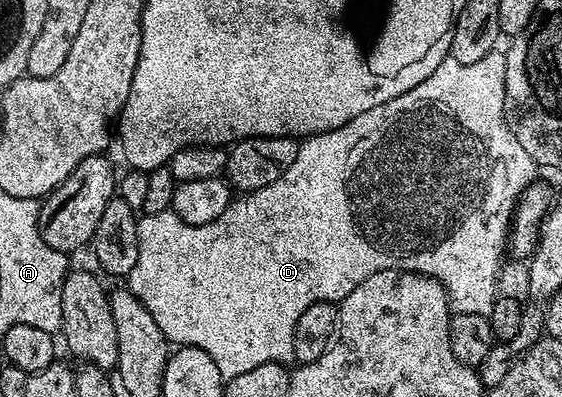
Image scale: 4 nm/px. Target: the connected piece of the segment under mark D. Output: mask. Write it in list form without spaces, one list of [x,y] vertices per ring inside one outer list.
[[[500,48],[482,56],[482,60],[474,60],[472,64],[464,64],[459,62],[457,58],[449,56],[445,58],[442,64],[438,64],[438,68],[434,68],[434,72],[430,72],[430,76],[426,76],[426,80],[422,80],[422,84],[410,88],[410,92],[402,92],[402,96],[394,96],[394,100],[386,100],[386,104],[378,104],[378,108],[370,108],[366,112],[362,112],[362,116],[354,116],[354,120],[350,120],[338,128],[327,130],[321,134],[309,134],[307,138],[300,142],[298,157],[294,160],[294,164],[290,164],[290,168],[286,168],[286,172],[282,172],[282,176],[278,176],[278,180],[274,180],[274,184],[266,184],[266,188],[258,188],[253,194],[237,197],[226,208],[226,212],[222,212],[222,216],[218,216],[218,220],[214,220],[210,224],[191,226],[180,219],[172,210],[154,212],[153,214],[141,213],[138,218],[138,261],[126,276],[127,289],[131,290],[135,298],[140,299],[141,304],[150,312],[150,316],[154,316],[154,324],[158,324],[158,328],[162,328],[162,332],[168,338],[169,343],[175,344],[177,347],[202,348],[208,353],[210,360],[214,360],[214,364],[218,364],[218,372],[225,380],[238,376],[242,372],[250,372],[250,368],[258,368],[258,364],[266,364],[267,362],[291,363],[293,361],[292,353],[294,352],[294,328],[298,324],[298,316],[302,316],[302,312],[306,312],[306,308],[310,308],[310,304],[315,302],[340,303],[343,298],[350,296],[350,292],[354,292],[354,288],[358,288],[358,284],[362,284],[362,280],[366,280],[366,276],[374,276],[374,272],[405,270],[415,274],[424,274],[428,278],[437,278],[444,285],[444,291],[448,294],[448,305],[453,314],[482,314],[486,316],[494,308],[498,297],[496,285],[500,282],[500,261],[503,260],[504,250],[506,254],[506,247],[510,242],[510,223],[516,201],[520,199],[524,189],[532,185],[537,177],[536,173],[538,173],[535,160],[530,156],[530,152],[526,152],[526,148],[522,148],[522,144],[518,144],[518,140],[514,140],[514,132],[510,132],[508,120],[504,117],[504,93],[506,92],[506,60],[504,56],[505,51]]]

